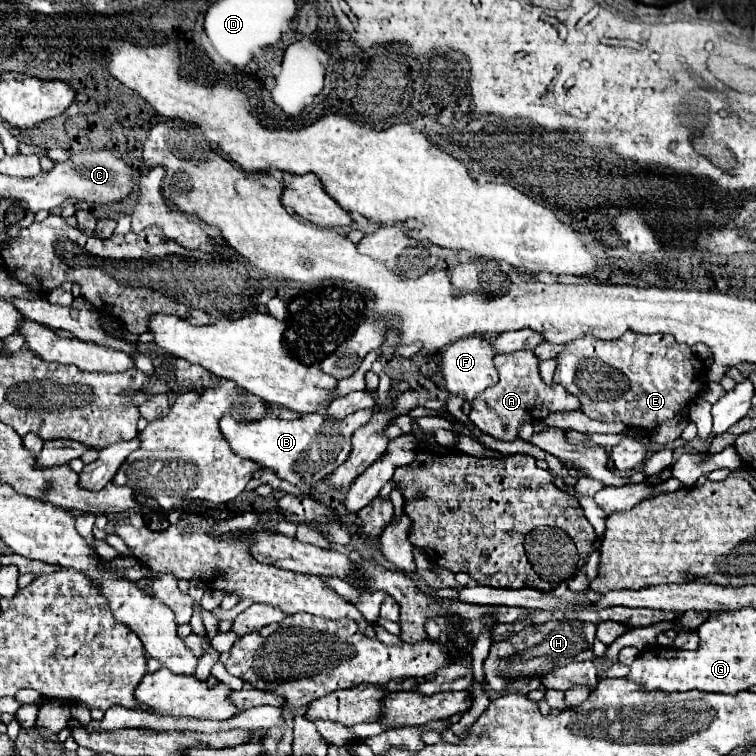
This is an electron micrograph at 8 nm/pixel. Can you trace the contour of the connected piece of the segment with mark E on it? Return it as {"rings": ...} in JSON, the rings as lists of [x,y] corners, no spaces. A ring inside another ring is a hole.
{"rings":[[[624,332],[618,340],[598,340],[596,336],[580,336],[564,346],[558,354],[554,382],[560,382],[570,394],[580,398],[582,412],[600,422],[622,422],[628,430],[652,432],[660,424],[676,418],[700,394],[706,382],[704,362],[692,354],[688,344],[680,344],[670,334],[638,334]]]}

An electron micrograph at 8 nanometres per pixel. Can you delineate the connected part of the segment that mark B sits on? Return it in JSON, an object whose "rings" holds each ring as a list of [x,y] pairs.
{"rings":[[[358,410],[344,420],[332,420],[322,414],[308,414],[296,420],[270,418],[270,414],[262,416],[262,420],[234,420],[230,414],[220,418],[220,430],[228,440],[230,448],[256,464],[274,470],[280,478],[288,478],[284,470],[322,470],[322,480],[342,464],[352,448],[352,434],[356,428],[364,426],[372,418],[372,410]]]}

